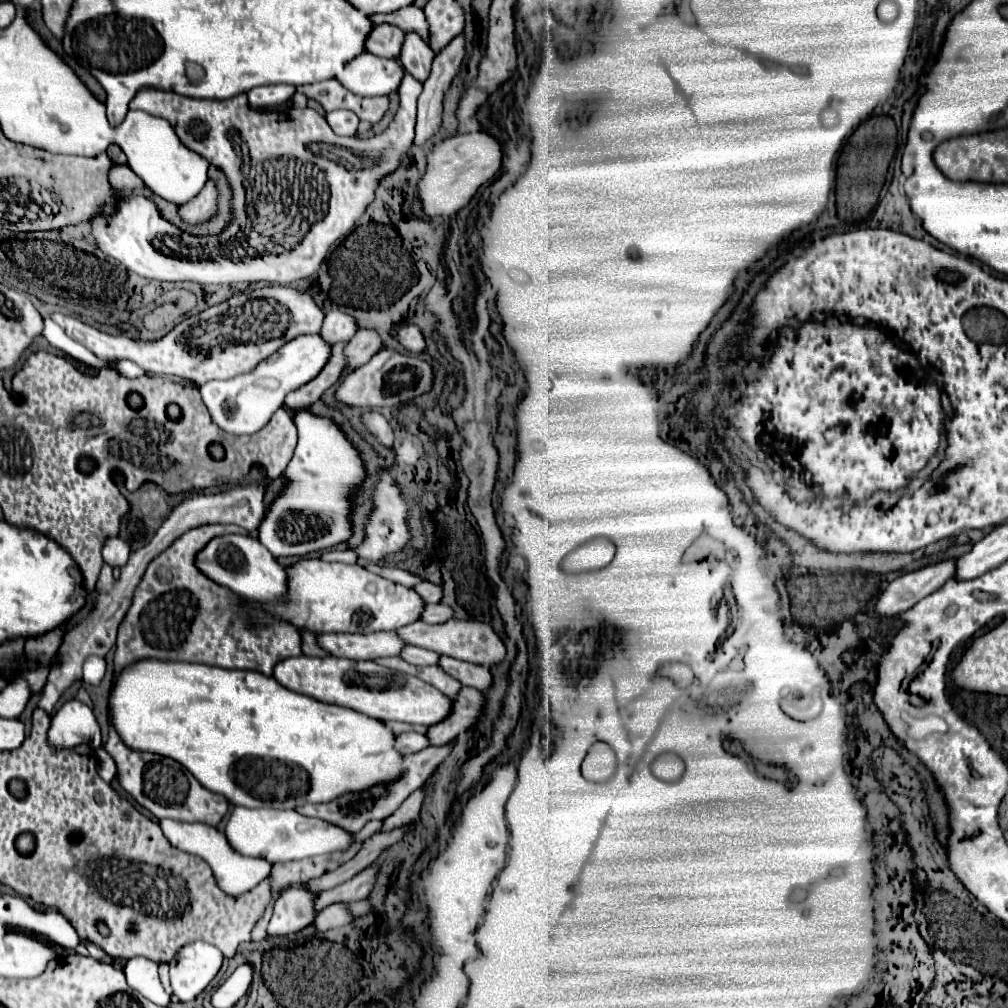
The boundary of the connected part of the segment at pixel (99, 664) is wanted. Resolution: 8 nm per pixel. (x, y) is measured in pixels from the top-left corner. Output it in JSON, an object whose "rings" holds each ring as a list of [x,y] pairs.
{"rings":[[[88,657],[84,663],[84,677],[82,681],[90,683],[90,685],[98,685],[104,677],[106,671],[106,663],[102,657]]]}

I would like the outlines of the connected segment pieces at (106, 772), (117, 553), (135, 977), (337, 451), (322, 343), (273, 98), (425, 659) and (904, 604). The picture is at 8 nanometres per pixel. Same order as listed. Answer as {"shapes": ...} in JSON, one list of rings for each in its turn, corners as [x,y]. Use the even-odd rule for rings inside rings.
{"shapes":[[[[100,747],[100,749],[96,751],[96,757],[98,757],[98,771],[100,771],[100,777],[110,783],[110,781],[116,777],[116,763],[114,763],[112,755],[110,755],[104,747]]],[[[108,537],[104,541],[104,547],[102,547],[102,557],[108,565],[112,567],[122,567],[128,557],[130,557],[130,549],[128,549],[128,541],[120,541],[120,537]]],[[[134,957],[126,963],[126,981],[128,985],[154,1001],[156,1005],[168,1005],[170,995],[164,991],[160,977],[158,977],[158,963],[146,959],[146,957]]],[[[302,409],[300,413],[294,413],[294,423],[298,427],[298,445],[294,449],[294,457],[282,473],[286,483],[258,527],[260,543],[274,557],[304,557],[308,553],[330,549],[338,543],[348,541],[352,537],[354,495],[368,477],[360,449],[348,439],[348,435],[336,425],[334,419]],[[288,513],[314,513],[318,519],[322,519],[326,533],[308,541],[292,539],[294,527],[286,523]]],[[[320,333],[300,335],[280,347],[274,355],[262,361],[252,373],[232,377],[228,381],[208,381],[200,387],[204,403],[218,427],[232,435],[252,435],[262,429],[272,413],[284,403],[286,393],[298,389],[300,385],[312,381],[320,369],[328,363],[332,343],[328,343]]],[[[262,85],[248,91],[248,101],[252,109],[268,109],[288,103],[296,93],[294,85]]],[[[408,645],[406,649],[402,649],[400,657],[412,665],[438,665],[438,661],[440,661],[440,655],[436,651],[428,651],[428,649],[416,647],[416,645]]],[[[944,559],[940,563],[926,565],[918,571],[910,571],[894,579],[882,593],[874,607],[876,615],[890,617],[908,611],[922,597],[940,589],[956,573],[956,559]]]]}

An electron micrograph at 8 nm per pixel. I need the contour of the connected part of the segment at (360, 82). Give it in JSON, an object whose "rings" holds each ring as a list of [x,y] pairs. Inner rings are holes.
{"rings":[[[362,53],[350,61],[338,81],[360,97],[390,95],[398,91],[404,79],[404,69],[394,59],[382,59],[372,53]]]}

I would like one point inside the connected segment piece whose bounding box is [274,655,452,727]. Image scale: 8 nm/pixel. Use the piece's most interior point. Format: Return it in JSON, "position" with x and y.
{"position":[379,692]}

